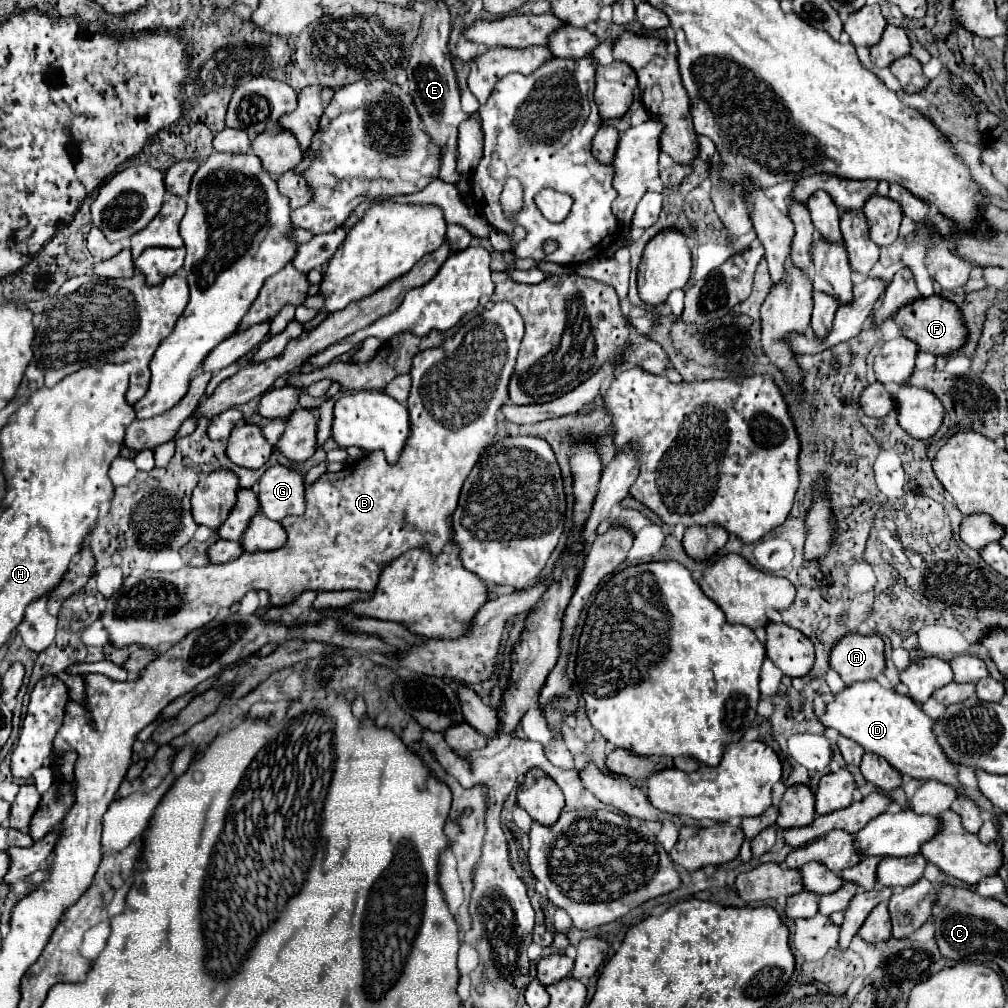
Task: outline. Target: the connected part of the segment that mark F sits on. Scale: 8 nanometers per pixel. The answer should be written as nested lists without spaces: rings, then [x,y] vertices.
[[[937,294],[915,300],[915,304],[911,304],[911,308],[903,308],[903,312],[899,312],[899,316],[895,316],[895,322],[899,324],[903,336],[907,336],[909,340],[915,340],[919,344],[921,352],[929,352],[935,356],[947,356],[947,354],[957,352],[961,346],[967,344],[967,336],[969,336],[967,324],[963,320],[963,312],[957,308],[957,304],[953,304],[951,300],[945,300]]]

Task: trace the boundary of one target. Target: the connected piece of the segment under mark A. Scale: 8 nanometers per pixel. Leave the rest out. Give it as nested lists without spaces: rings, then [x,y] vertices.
[[[845,636],[831,652],[831,668],[841,676],[841,680],[851,686],[863,680],[875,680],[885,672],[881,636]]]

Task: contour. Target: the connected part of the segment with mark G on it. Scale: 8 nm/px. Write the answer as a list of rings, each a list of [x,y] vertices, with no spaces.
[[[281,464],[267,468],[259,478],[259,514],[277,522],[291,514],[299,516],[305,510],[303,492],[303,474]]]

